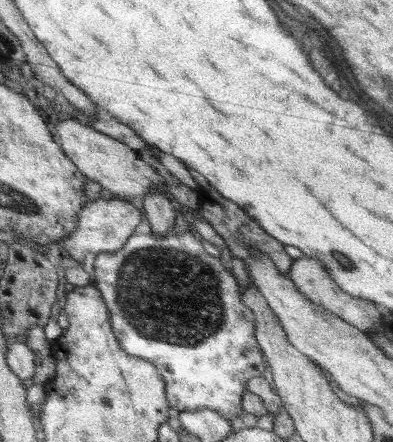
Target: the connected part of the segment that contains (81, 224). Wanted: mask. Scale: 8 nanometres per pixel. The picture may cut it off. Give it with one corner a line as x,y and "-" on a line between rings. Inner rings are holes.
112,197
110,200
99,199
88,202
77,213
78,229
70,233
70,237
62,239
60,246
70,258
76,260
88,274
92,274
93,261
100,253
114,253
126,245
126,241
135,234
142,213
124,198

